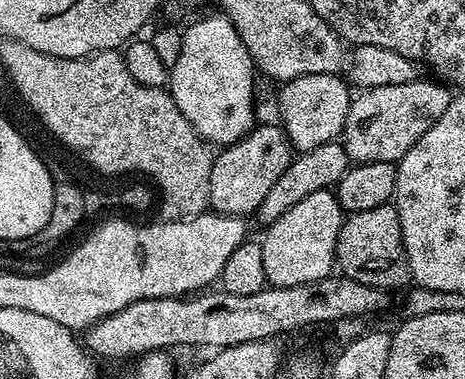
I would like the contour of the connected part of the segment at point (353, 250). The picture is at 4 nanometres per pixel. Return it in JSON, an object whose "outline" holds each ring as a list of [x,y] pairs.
{"outline":[[[385,204],[350,214],[344,220],[335,244],[335,260],[342,276],[369,287],[396,291],[403,284],[408,284],[407,253],[403,250],[399,212],[390,204]]]}

